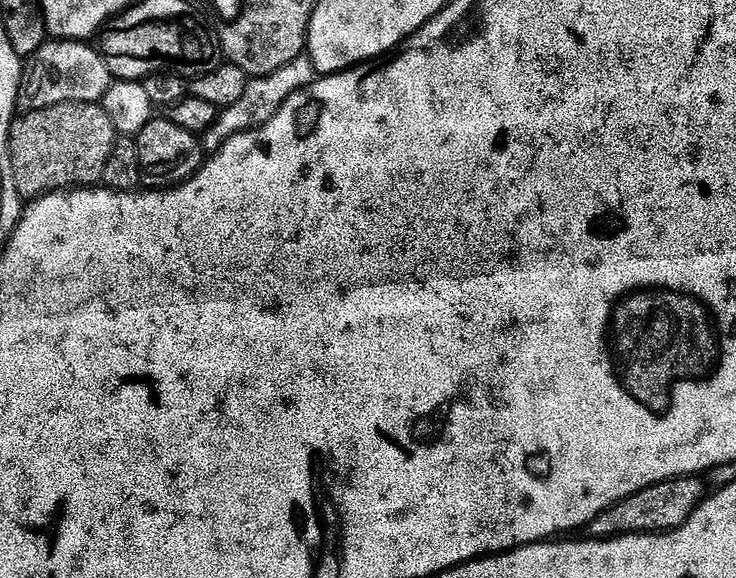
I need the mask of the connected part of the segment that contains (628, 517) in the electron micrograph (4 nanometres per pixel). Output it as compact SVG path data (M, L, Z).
M679 476L666 482L658 482L654 486L646 486L646 490L638 490L638 494L630 494L630 498L622 498L622 502L598 514L598 518L588 523L586 532L594 540L628 536L632 532L672 532L685 524L692 511L700 507L705 496L705 483L696 476Z

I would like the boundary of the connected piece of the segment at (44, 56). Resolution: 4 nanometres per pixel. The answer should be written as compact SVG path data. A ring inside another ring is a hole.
M52 38L23 61L16 106L21 113L26 113L62 102L100 104L113 82L110 66L106 66L103 56L91 43Z

